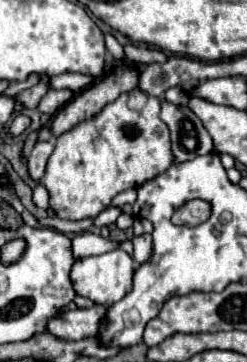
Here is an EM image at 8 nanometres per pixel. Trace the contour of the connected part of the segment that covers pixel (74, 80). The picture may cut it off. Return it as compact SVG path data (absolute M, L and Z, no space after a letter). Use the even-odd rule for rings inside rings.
M62 73L62 75L54 75L50 77L48 85L50 89L72 89L74 93L84 91L88 85L92 85L98 77L92 75L82 75L82 73Z

